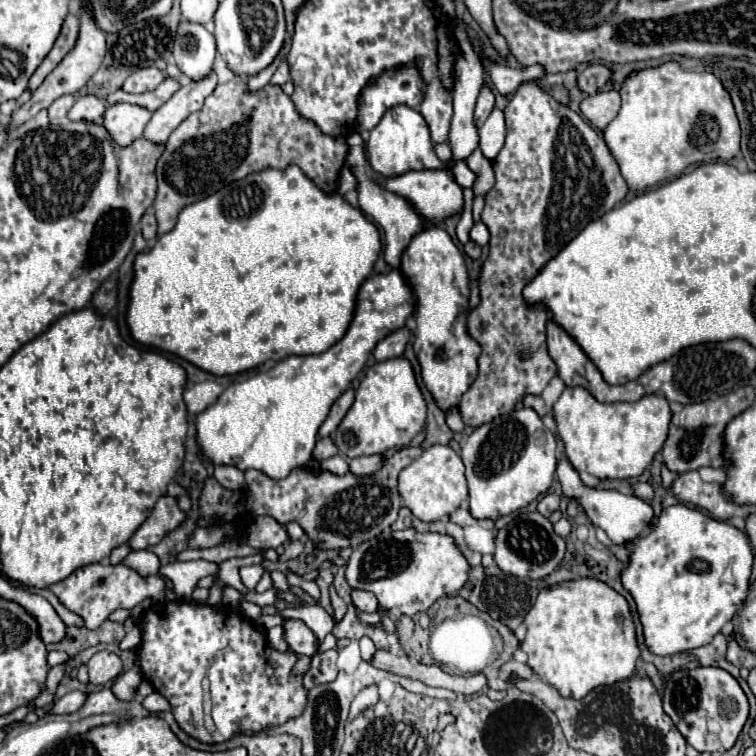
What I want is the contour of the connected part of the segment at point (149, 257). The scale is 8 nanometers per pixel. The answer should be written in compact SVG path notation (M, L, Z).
M288 166L284 170L266 168L260 172L252 172L242 180L236 180L216 194L202 198L190 206L186 206L176 226L164 234L154 248L142 252L136 256L134 262L134 282L130 288L130 304L128 304L128 326L134 336L134 340L158 346L160 350L174 352L180 358L192 362L194 366L214 374L214 376L226 376L226 374L238 374L250 368L256 368L264 364L266 360L282 360L290 354L316 354L326 352L344 332L348 330L348 320L352 320L352 304L356 304L356 292L360 284L368 278L368 274L374 268L374 262L378 260L382 250L380 232L378 228L362 214L362 210L350 206L340 194L328 194L316 188L308 176L296 166Z

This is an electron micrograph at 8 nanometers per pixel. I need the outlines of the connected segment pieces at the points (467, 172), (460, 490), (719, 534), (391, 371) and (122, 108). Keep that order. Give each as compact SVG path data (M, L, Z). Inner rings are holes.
M456 162L454 166L454 176L458 180L458 184L462 188L472 188L474 186L474 180L476 180L476 174L466 166L466 162Z
M430 446L420 458L416 458L400 472L398 492L404 500L404 506L410 508L416 518L422 522L436 522L444 516L450 516L468 498L464 464L450 446Z
M684 504L664 510L652 532L632 542L630 564L622 572L622 584L636 600L650 652L670 656L708 644L744 604L752 562L754 552L746 532ZM728 566L734 584L722 582Z
M400 356L386 362L378 362L366 370L358 390L356 402L332 434L336 446L348 458L382 454L390 448L408 446L410 440L422 430L426 422L426 400L416 384L412 364Z
M114 104L114 106L106 108L104 128L110 132L112 140L124 148L142 136L150 116L152 116L152 112L142 106Z

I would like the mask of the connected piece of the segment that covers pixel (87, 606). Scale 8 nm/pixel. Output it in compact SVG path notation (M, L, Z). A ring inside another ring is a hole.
M88 564L84 568L78 568L72 576L68 576L62 582L52 584L50 588L60 602L76 612L78 616L84 618L88 630L96 630L116 608L134 608L142 600L150 598L154 604L164 602L164 590L166 590L166 580L160 574L152 576L140 576L136 570L124 566L124 564Z

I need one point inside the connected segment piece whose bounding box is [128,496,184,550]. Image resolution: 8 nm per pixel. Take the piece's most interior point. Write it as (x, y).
(166, 515)

